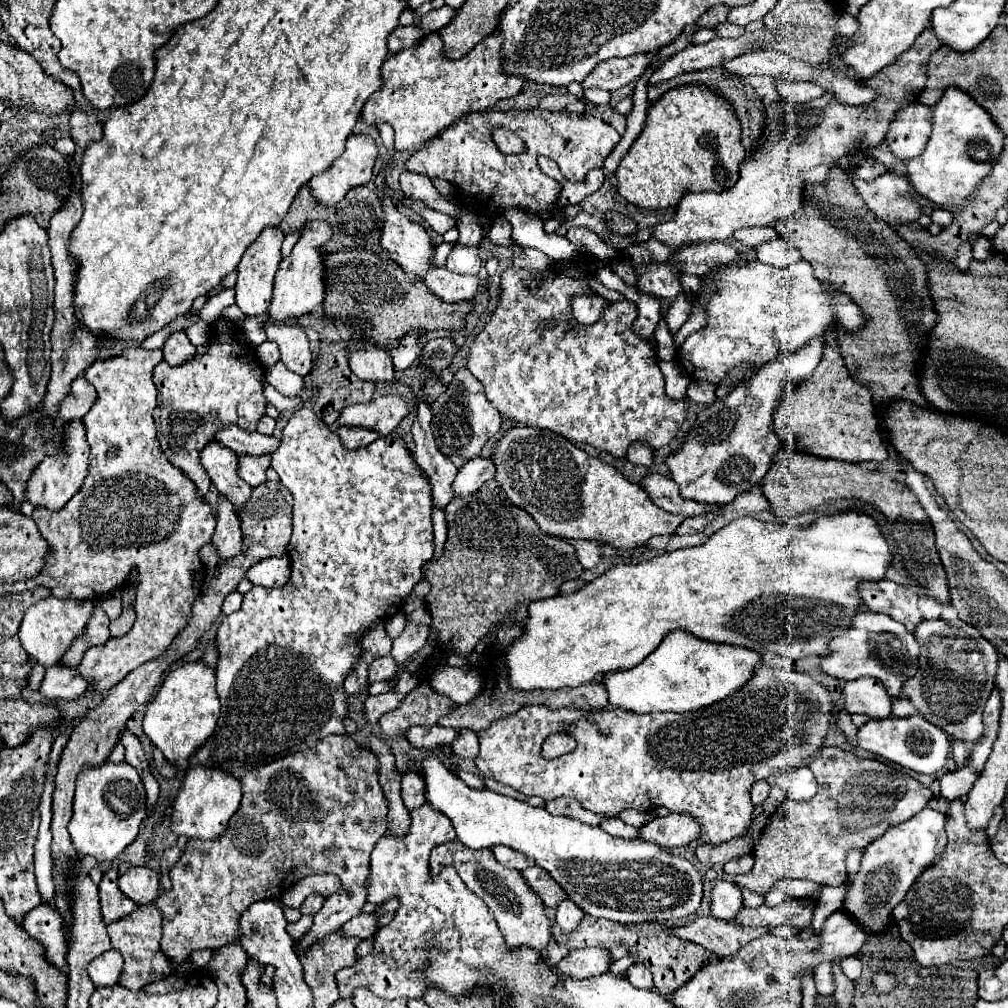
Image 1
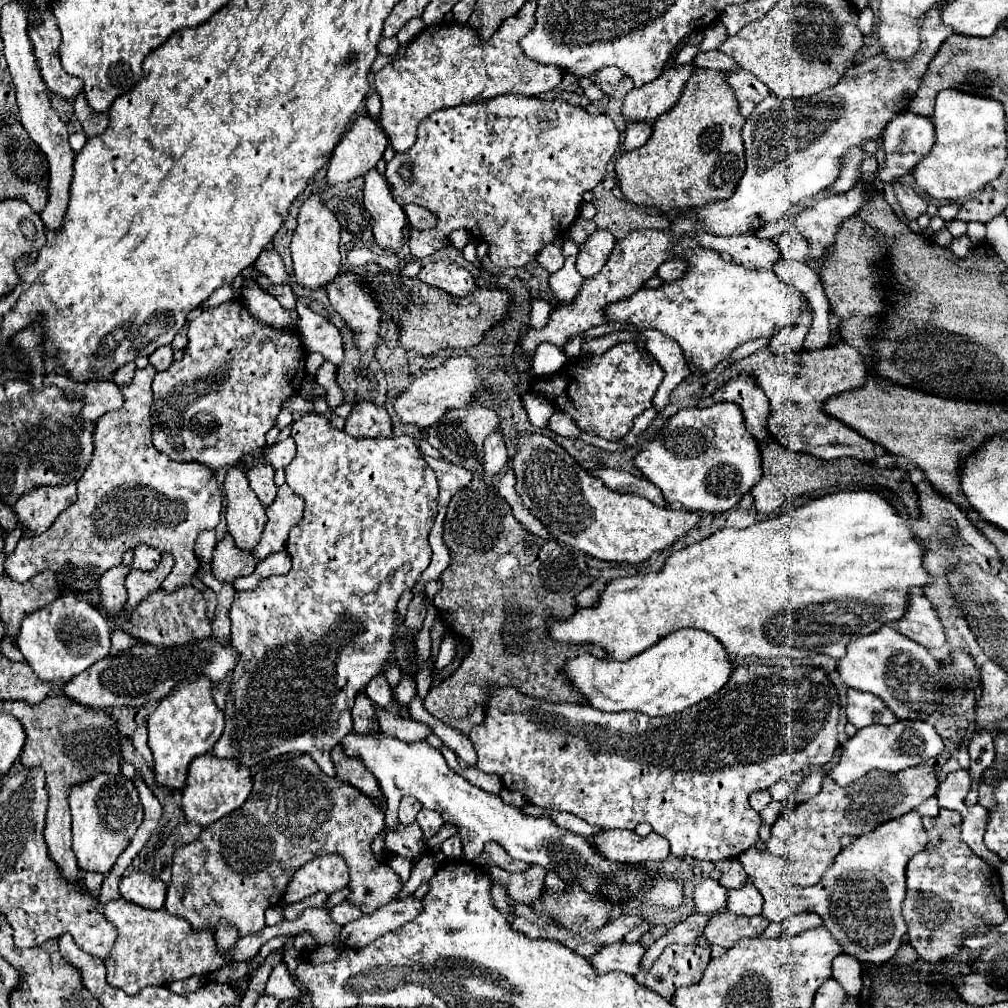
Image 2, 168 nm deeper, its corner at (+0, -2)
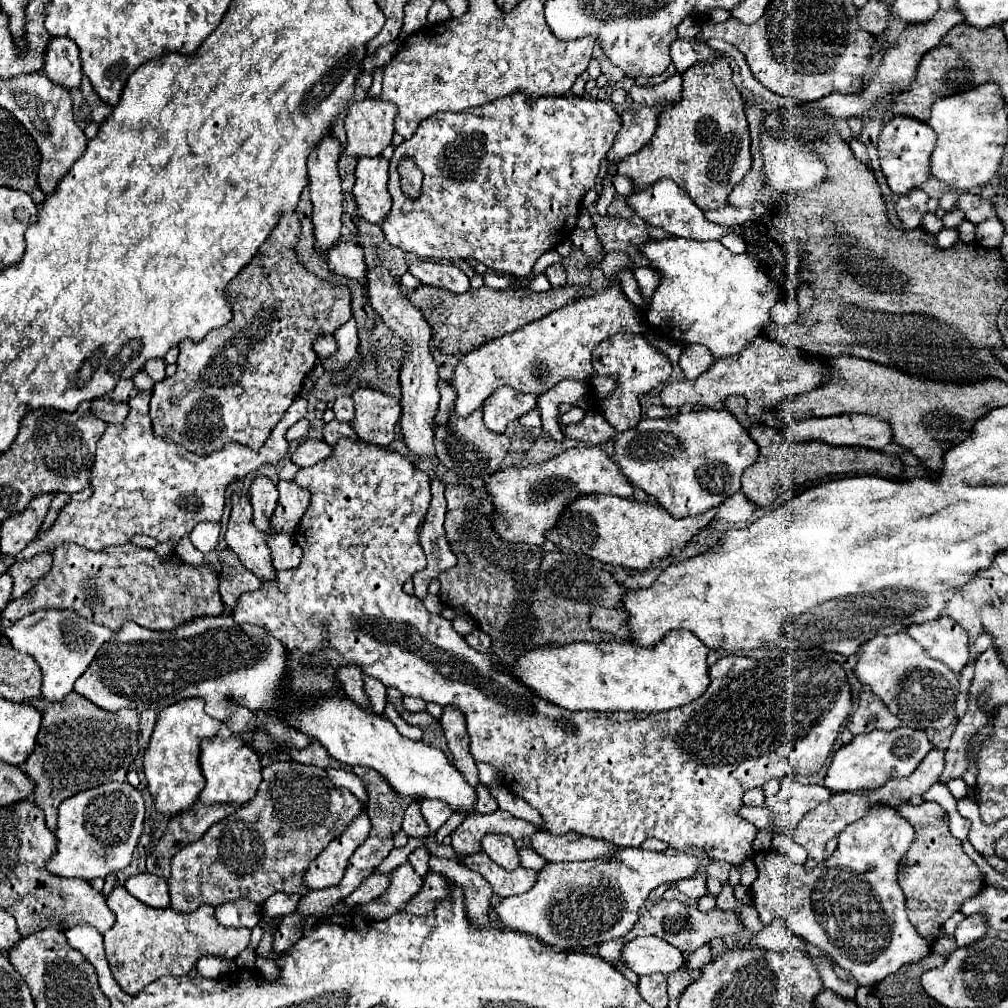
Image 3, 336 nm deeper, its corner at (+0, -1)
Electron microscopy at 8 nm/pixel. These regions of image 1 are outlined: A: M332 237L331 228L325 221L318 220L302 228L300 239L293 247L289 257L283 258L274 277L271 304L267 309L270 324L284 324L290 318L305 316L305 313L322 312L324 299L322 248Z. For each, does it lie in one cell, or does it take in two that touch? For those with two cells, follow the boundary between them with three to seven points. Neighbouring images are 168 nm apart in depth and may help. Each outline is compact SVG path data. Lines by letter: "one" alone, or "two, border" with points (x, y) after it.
A: one

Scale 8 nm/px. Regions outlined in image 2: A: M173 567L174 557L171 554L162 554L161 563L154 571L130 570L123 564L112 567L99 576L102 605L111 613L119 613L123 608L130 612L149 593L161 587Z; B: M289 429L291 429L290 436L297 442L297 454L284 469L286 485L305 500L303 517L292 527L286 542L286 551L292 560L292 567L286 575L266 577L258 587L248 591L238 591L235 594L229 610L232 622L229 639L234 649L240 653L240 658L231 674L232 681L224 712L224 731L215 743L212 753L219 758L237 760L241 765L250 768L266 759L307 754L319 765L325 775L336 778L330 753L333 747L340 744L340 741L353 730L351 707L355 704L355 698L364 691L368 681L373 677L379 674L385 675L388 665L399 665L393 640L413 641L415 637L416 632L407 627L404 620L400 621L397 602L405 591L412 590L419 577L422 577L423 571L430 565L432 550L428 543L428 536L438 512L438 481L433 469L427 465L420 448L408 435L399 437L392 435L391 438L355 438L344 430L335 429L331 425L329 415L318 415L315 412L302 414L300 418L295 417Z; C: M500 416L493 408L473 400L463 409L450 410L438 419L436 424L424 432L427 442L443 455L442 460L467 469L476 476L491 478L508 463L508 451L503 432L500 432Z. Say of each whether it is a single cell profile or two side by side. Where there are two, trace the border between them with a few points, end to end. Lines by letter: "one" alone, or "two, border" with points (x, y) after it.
A: two, border (129, 569), (125, 578), (127, 597), (124, 607)
B: one
C: two, border (498, 431), (493, 431), (483, 441), (483, 456), (481, 458), (483, 474)

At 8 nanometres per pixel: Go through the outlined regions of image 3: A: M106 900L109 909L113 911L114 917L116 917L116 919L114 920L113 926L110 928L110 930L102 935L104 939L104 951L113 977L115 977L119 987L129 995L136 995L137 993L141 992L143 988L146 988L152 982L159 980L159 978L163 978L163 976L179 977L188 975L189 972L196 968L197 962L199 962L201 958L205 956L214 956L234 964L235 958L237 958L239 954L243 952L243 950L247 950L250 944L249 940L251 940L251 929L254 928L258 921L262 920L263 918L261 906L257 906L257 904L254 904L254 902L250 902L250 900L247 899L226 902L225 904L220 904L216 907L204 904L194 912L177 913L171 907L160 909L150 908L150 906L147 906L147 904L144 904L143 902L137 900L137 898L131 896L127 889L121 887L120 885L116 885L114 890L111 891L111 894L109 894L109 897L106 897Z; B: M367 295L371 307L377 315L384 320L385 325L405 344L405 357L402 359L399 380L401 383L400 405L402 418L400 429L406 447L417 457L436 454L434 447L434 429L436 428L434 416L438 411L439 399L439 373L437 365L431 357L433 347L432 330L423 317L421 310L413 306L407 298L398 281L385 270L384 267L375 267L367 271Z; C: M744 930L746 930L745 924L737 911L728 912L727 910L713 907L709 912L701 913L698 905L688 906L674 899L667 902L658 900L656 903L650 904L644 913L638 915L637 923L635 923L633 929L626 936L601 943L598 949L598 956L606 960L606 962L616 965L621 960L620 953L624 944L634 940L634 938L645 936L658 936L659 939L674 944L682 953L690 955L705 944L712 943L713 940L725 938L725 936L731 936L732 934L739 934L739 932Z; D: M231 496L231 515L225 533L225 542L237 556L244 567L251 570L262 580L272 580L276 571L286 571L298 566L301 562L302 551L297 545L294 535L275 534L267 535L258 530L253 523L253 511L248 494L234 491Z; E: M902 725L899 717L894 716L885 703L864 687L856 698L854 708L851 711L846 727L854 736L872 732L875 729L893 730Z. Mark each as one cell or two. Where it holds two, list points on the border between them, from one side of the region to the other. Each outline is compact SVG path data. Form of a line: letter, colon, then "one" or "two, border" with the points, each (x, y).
A: two, border (215, 907), (214, 917), (222, 925), (230, 927), (243, 926), (250, 929)
B: one
C: one
D: two, border (268, 535), (266, 544), (270, 552), (270, 564), (275, 571)
E: one

